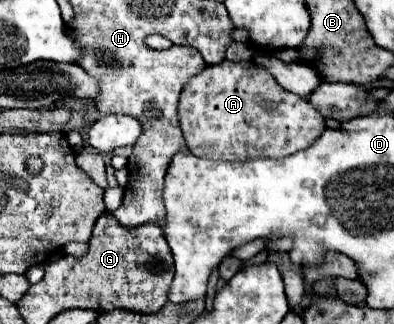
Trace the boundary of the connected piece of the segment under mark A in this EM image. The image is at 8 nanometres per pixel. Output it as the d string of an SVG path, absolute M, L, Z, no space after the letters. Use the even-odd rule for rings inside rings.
M227 59L219 65L207 65L203 71L199 71L199 75L193 75L185 83L179 97L178 118L191 153L195 153L197 157L223 161L247 161L257 157L281 159L307 149L325 129L323 115L317 113L317 109L309 101L297 99L283 87L279 87L265 67L253 61L233 63Z

